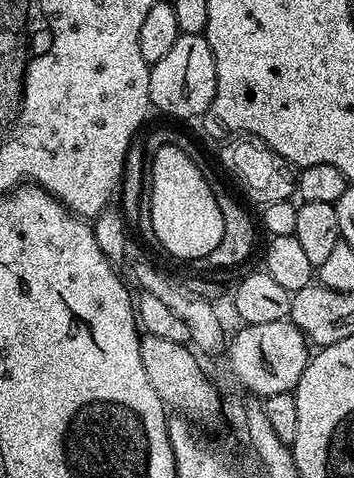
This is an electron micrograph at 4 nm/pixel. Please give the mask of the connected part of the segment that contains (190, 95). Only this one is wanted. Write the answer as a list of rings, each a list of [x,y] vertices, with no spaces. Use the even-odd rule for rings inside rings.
[[[178,34],[175,45],[164,57],[159,57],[157,63],[149,69],[149,101],[154,108],[157,107],[165,115],[174,115],[177,119],[193,119],[196,115],[204,116],[209,110],[211,101],[215,97],[215,57],[211,45],[205,40],[204,35]]]

